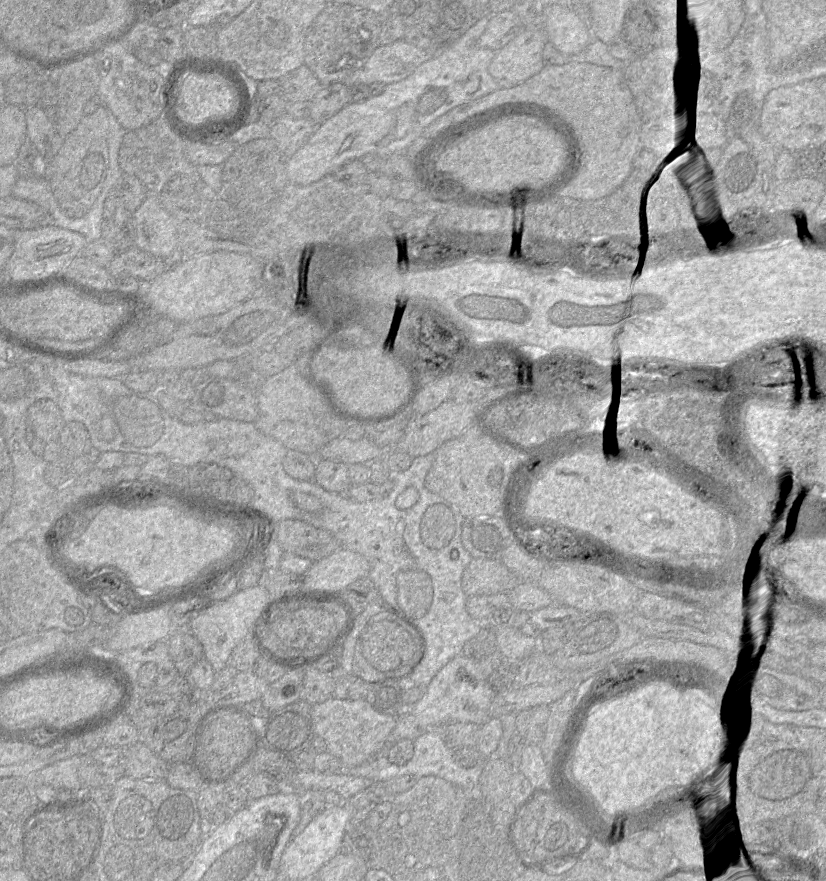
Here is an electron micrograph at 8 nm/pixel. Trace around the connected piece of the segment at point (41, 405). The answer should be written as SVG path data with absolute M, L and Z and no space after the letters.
M42 399L33 403L27 410L28 426L44 442L58 441L65 421L56 403Z

